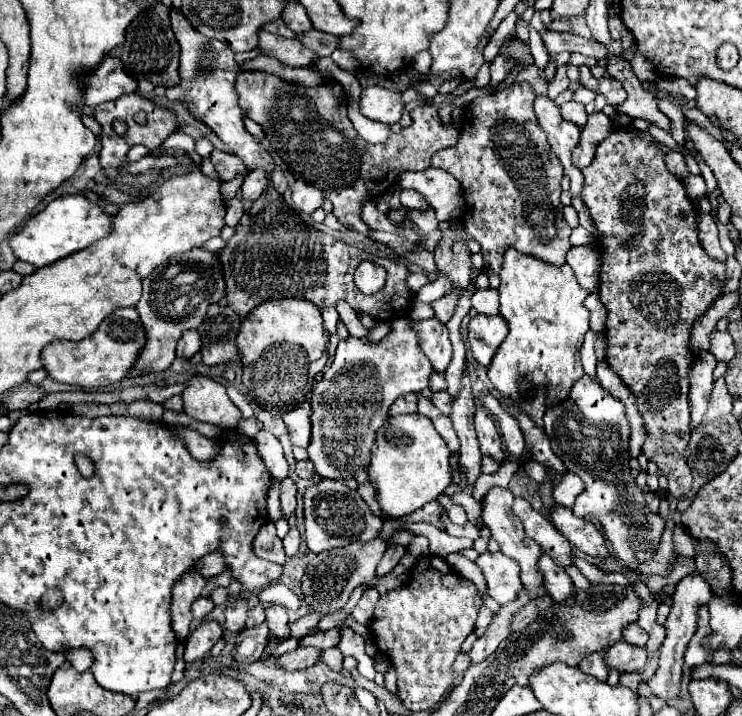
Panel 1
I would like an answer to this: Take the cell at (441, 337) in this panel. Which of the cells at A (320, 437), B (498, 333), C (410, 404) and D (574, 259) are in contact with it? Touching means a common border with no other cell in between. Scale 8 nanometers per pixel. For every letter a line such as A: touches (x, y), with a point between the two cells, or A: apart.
A: touches (420, 346)
B: apart
C: apart
D: apart

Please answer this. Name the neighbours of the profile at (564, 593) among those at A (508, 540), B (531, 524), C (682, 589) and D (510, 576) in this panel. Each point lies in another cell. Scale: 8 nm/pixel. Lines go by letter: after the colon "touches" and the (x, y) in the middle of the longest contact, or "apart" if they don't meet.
A: touches (541, 575)
B: touches (553, 559)
C: apart
D: apart

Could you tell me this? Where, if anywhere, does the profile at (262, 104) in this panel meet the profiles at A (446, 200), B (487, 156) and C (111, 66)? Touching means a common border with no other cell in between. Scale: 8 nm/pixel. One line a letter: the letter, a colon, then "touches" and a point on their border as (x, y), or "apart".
A: touches (411, 170)
B: touches (445, 148)
C: apart

